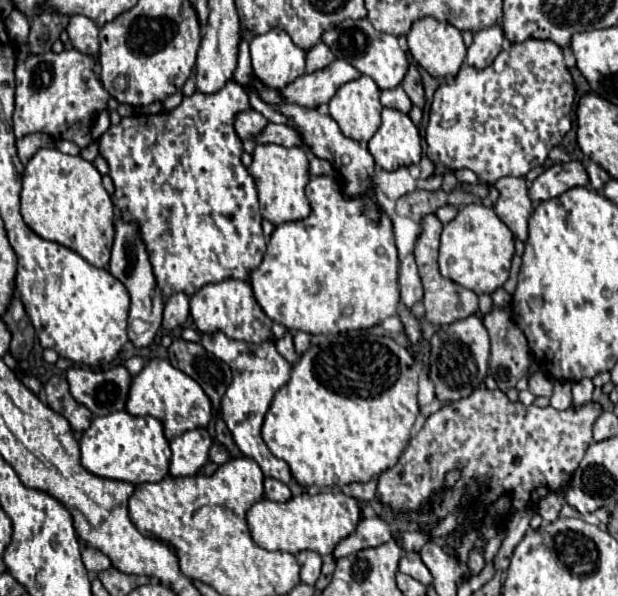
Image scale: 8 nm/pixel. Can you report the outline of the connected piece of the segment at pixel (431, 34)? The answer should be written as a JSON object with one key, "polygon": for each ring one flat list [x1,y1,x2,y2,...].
{"polygon":[[422,17,410,27,410,31,406,33,406,39,408,39,408,49,414,57,414,61,418,65,422,65,432,77,456,75,466,59,466,45,462,41,462,35,450,23,442,23,432,17]]}

